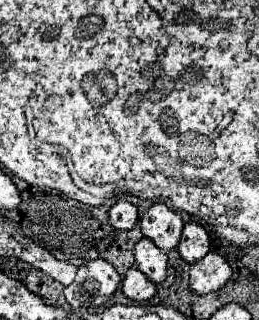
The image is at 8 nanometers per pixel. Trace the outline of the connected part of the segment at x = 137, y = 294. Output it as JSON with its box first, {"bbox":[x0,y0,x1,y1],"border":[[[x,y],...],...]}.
{"bbox":[121,268,157,302],"border":[[[131,268],[131,270],[125,274],[123,282],[121,282],[121,290],[123,290],[123,294],[125,294],[129,300],[133,300],[133,302],[145,302],[145,300],[153,298],[157,286],[155,286],[141,270]]]}

